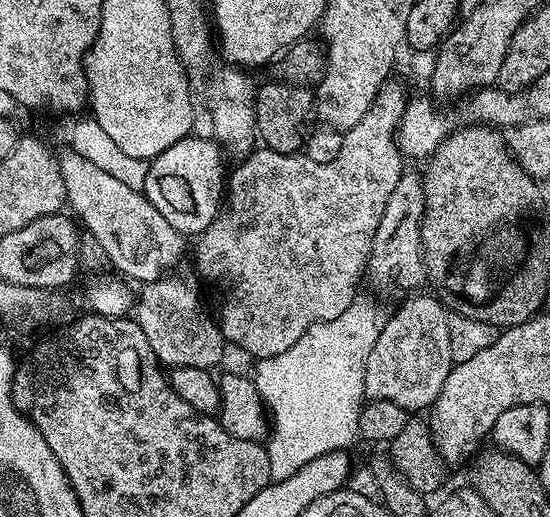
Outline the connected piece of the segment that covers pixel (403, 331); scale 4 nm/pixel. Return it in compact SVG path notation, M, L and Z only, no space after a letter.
M422 294L407 298L410 300L387 318L372 353L368 353L364 373L367 400L392 401L392 405L400 405L408 413L425 412L434 404L455 364L448 342L447 308L433 294Z

